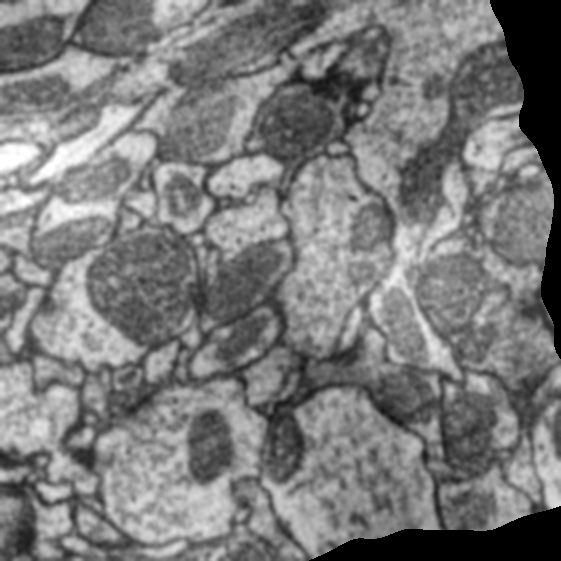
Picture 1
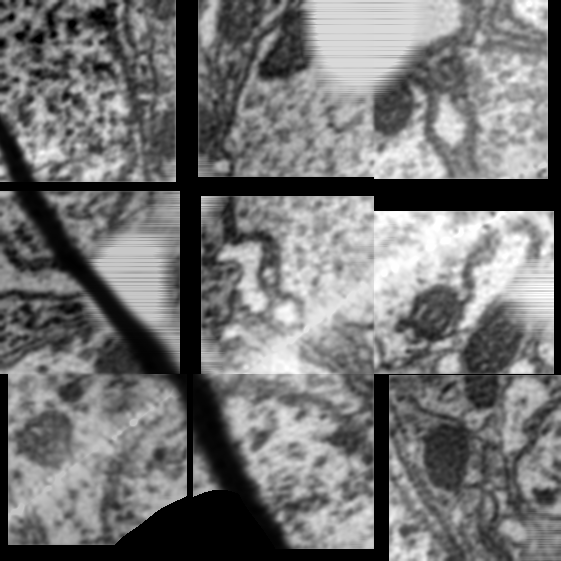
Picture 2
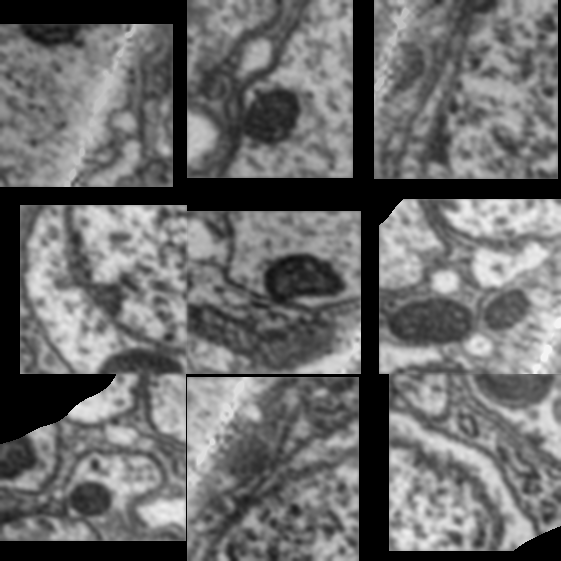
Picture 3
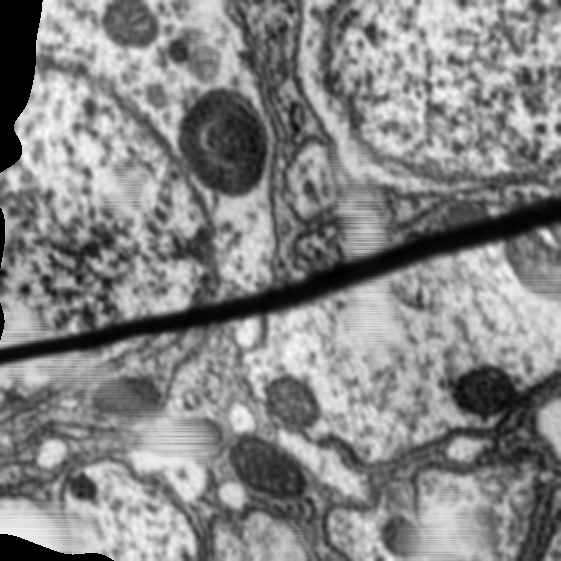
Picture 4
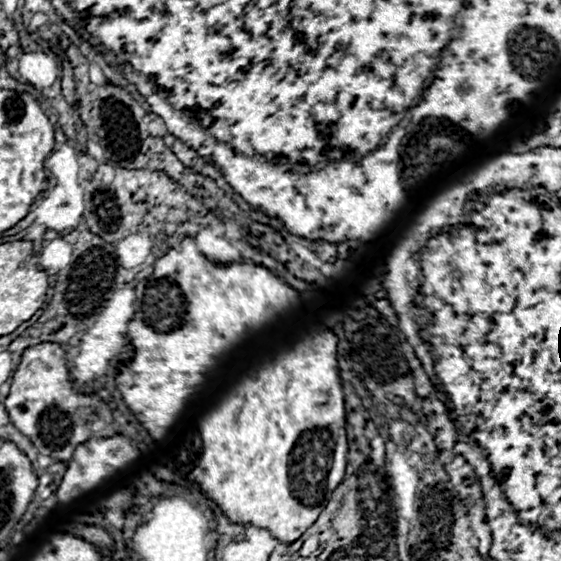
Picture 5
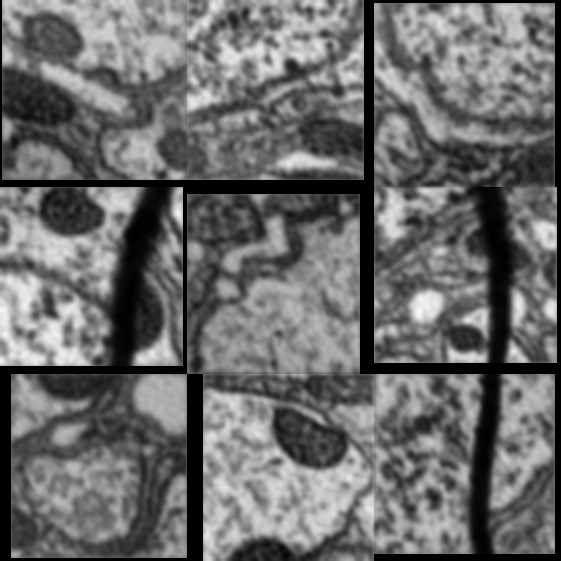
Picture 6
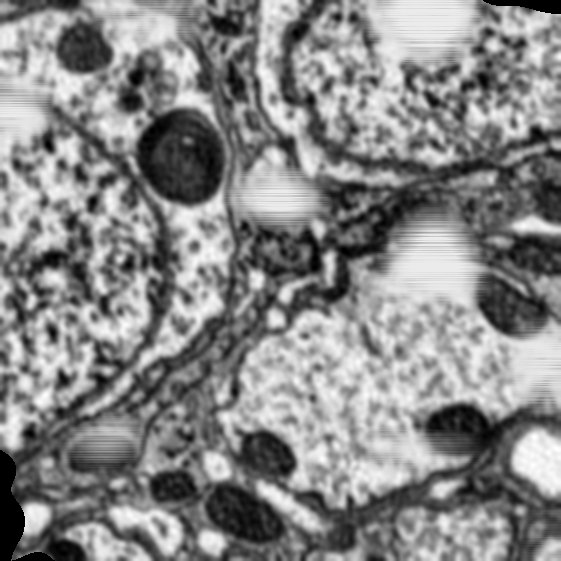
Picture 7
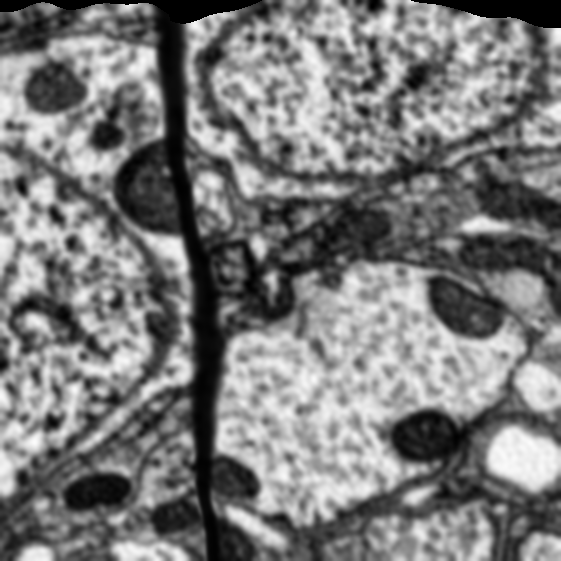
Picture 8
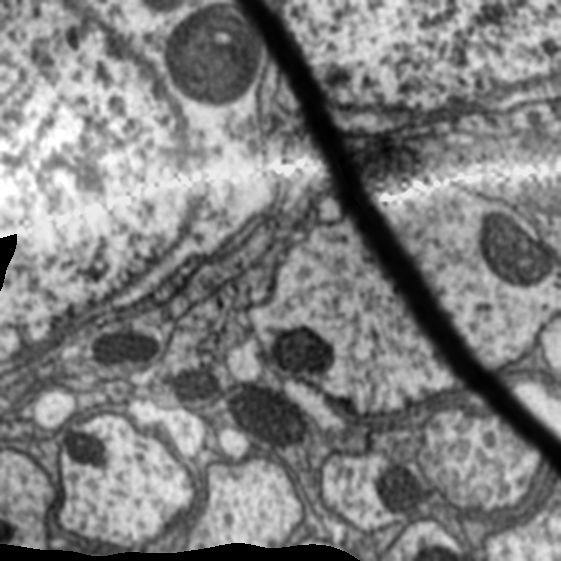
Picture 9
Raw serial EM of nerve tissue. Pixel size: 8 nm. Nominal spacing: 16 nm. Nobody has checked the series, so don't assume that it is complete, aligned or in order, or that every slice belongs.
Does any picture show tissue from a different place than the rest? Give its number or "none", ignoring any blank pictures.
1

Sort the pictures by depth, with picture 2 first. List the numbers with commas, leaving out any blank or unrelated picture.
2, 3, 4, 5, 6, 7, 8, 9

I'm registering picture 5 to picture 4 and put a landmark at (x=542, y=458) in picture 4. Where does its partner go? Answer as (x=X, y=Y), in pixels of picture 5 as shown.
(x=133, y=514)

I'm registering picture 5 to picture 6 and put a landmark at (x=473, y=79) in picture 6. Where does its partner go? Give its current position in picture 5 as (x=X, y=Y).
(x=470, y=276)

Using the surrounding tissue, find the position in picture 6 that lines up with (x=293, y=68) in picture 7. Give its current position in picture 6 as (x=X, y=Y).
(x=401, y=32)

